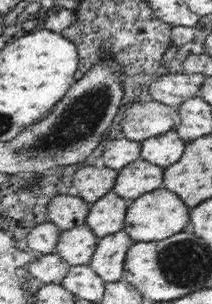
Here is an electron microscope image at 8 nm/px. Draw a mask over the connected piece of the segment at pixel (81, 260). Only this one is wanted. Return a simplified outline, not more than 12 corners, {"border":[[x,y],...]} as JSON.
{"border":[[86,224],[62,231],[58,253],[89,265],[100,238]]}

